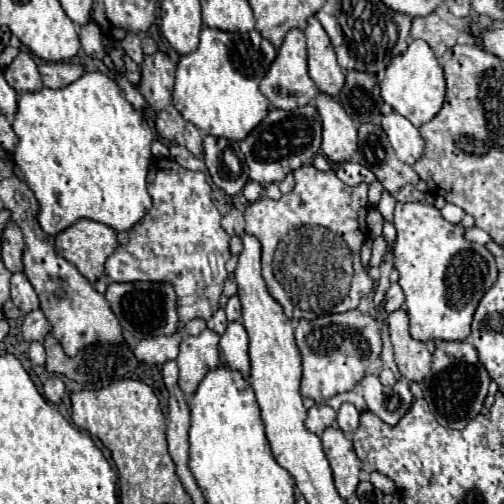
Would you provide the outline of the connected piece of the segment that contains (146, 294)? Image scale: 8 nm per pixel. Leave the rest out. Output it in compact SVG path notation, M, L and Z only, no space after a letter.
M112 282L104 296L110 302L112 312L120 320L120 326L136 340L172 336L180 330L178 296L174 292L174 286L168 282Z

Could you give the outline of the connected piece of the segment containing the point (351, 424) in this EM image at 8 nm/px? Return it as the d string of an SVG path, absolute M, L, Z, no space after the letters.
M342 404L340 410L338 410L336 424L338 424L340 430L350 438L350 436L356 432L356 428L360 426L360 412L358 412L352 404Z

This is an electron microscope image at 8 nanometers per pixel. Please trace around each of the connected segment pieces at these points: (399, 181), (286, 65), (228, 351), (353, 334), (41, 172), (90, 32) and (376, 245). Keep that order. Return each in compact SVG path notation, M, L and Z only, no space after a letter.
M362 124L358 130L358 140L360 142L354 154L354 162L372 170L376 180L390 194L396 194L402 186L420 180L408 164L402 164L394 156L394 150L390 148L388 138L378 124Z
M294 28L286 34L284 44L278 48L278 56L274 60L274 64L270 66L270 70L266 72L266 76L262 78L262 94L268 98L268 102L274 108L282 108L282 110L290 110L290 108L298 108L304 104L310 104L316 96L318 96L318 88L314 86L314 82L308 76L308 64L306 64L306 36L302 30Z
M242 322L228 324L224 336L220 338L220 352L224 364L230 370L240 372L246 380L250 378L250 356L248 356L248 334Z
M360 310L326 314L316 320L300 320L296 328L296 344L302 354L302 396L312 398L316 404L324 404L336 394L354 390L382 352L380 324Z
M88 72L60 90L42 88L38 92L26 92L18 98L18 112L12 128L18 136L14 160L26 186L38 200L38 222L46 234L56 236L82 218L102 222L114 232L130 232L150 210L152 196L146 190L146 176L152 160L150 144L154 132L142 112L122 98L114 78Z
M90 22L86 26L80 28L80 42L82 42L82 48L88 56L92 58L98 58L102 60L104 58L104 44L102 44L102 32L98 28L98 24Z
M380 236L380 238L374 238L374 242L372 242L372 258L370 258L370 264L380 264L384 252L386 252L386 242L384 242L384 238L382 238L382 236Z

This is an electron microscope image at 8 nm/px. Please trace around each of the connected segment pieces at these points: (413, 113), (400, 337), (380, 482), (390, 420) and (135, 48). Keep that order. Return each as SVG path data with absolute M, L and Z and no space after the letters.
M424 40L410 42L406 52L402 56L396 56L388 64L386 74L380 82L380 90L384 102L390 104L398 114L408 118L416 128L430 122L444 104L444 74L430 46Z
M404 308L388 314L388 332L400 376L408 382L422 382L430 374L432 356L426 350L426 344L416 342L408 334L408 316Z
M372 472L372 474L370 474L370 482L372 482L378 490L382 490L384 494L394 494L394 492L396 492L396 484L394 484L388 476L384 476L384 474L380 474L380 472Z
M372 374L362 380L362 396L368 404L368 410L374 412L388 426L396 426L414 402L408 382L398 380L392 388L388 388L382 386L380 380Z
M130 34L130 36L126 36L122 42L122 48L124 48L124 52L140 66L142 62L144 62L144 54L142 54L142 46L140 46L140 38L136 36L136 34Z

